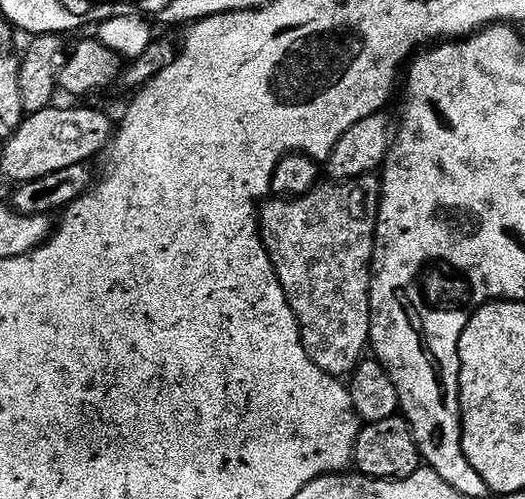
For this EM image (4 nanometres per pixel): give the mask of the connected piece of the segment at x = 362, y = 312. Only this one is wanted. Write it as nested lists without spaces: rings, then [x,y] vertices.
[[[374,174],[325,183],[300,199],[268,198],[259,211],[259,234],[263,236],[281,289],[285,289],[285,297],[297,317],[305,353],[309,353],[313,365],[326,375],[347,377],[363,362],[371,342],[371,258],[381,183]]]

